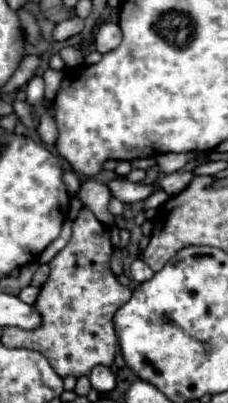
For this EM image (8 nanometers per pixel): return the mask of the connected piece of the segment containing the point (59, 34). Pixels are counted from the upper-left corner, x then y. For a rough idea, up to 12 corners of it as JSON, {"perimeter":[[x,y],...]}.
{"perimeter":[[79,16],[55,24],[53,38],[67,40],[83,32]]}

